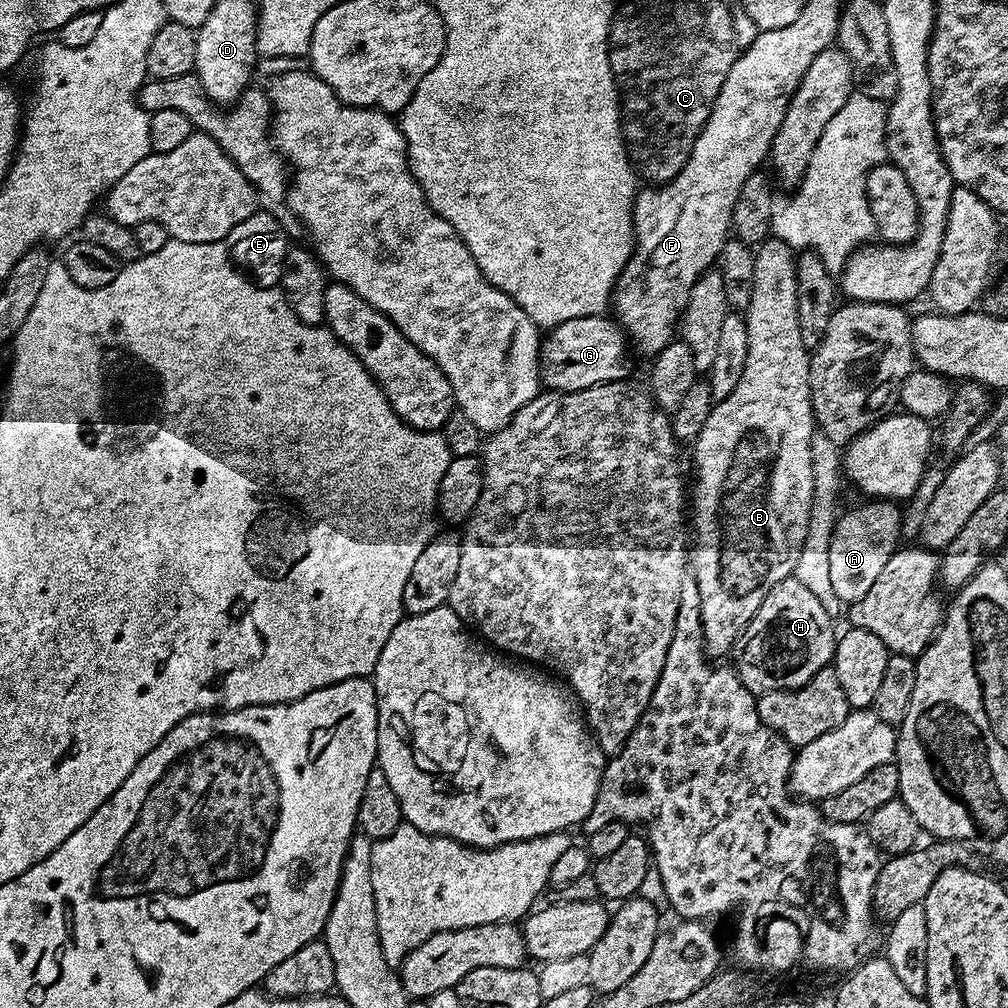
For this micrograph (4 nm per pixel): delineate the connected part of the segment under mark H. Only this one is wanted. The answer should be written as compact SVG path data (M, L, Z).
M794 575L787 576L778 586L762 598L762 606L758 606L758 614L754 614L752 621L744 627L740 637L730 653L731 663L734 665L736 675L739 676L742 686L756 696L761 696L772 690L794 690L806 686L818 670L829 667L836 654L838 632L832 629L834 616L828 613L818 598L814 598L811 590L806 590L802 582L796 580Z

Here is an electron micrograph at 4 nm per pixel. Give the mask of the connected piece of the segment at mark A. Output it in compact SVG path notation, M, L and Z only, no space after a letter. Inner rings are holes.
M879 498L869 499L868 504L860 504L837 519L829 548L830 581L834 593L841 605L847 606L862 598L878 574L882 574L882 566L890 562L892 553L898 547L896 539L900 536L900 512L891 500Z

